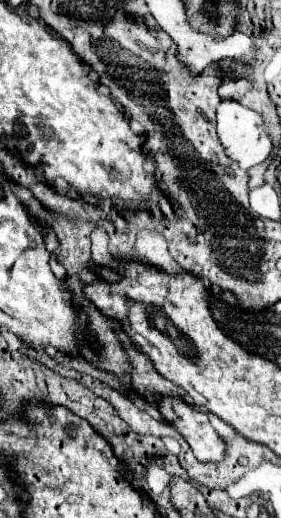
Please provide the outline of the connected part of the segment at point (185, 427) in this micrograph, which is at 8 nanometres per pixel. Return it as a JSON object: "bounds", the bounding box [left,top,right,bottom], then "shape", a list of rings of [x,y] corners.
{"bounds":[155,393,225,461],"shape":[[[157,393],[155,405],[167,423],[171,423],[189,443],[199,461],[221,461],[225,455],[225,443],[217,431],[209,425],[207,413],[189,405],[179,395]]]}

